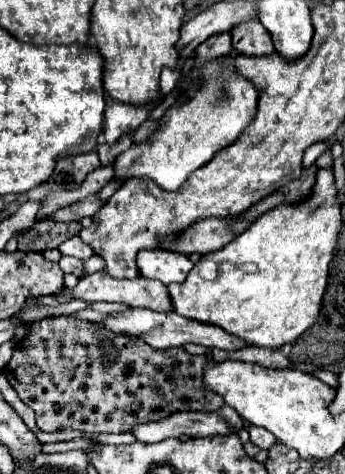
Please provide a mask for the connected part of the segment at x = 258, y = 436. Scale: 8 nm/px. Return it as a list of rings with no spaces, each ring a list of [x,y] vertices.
[[[250,426],[250,440],[252,440],[252,444],[256,444],[258,448],[262,448],[262,450],[270,450],[270,446],[274,446],[278,440],[268,432],[268,430],[264,430],[264,428],[258,428],[258,426]]]

